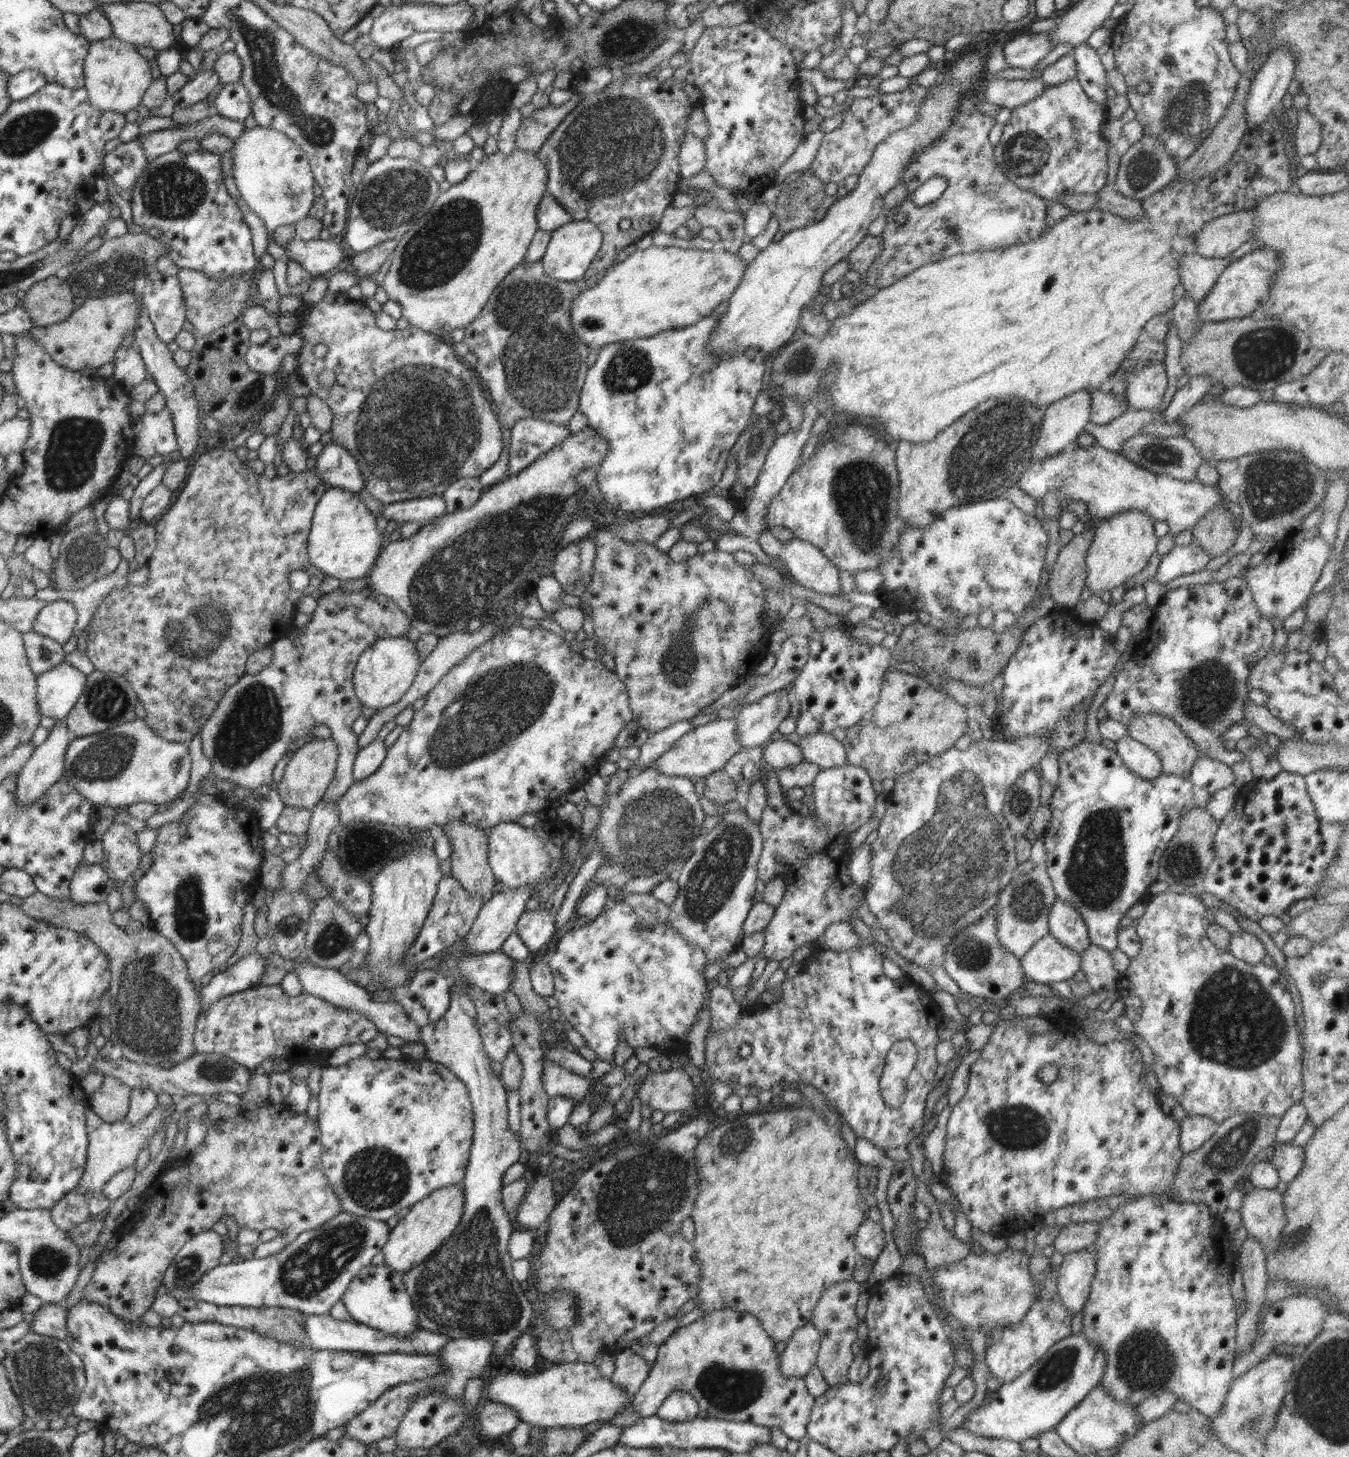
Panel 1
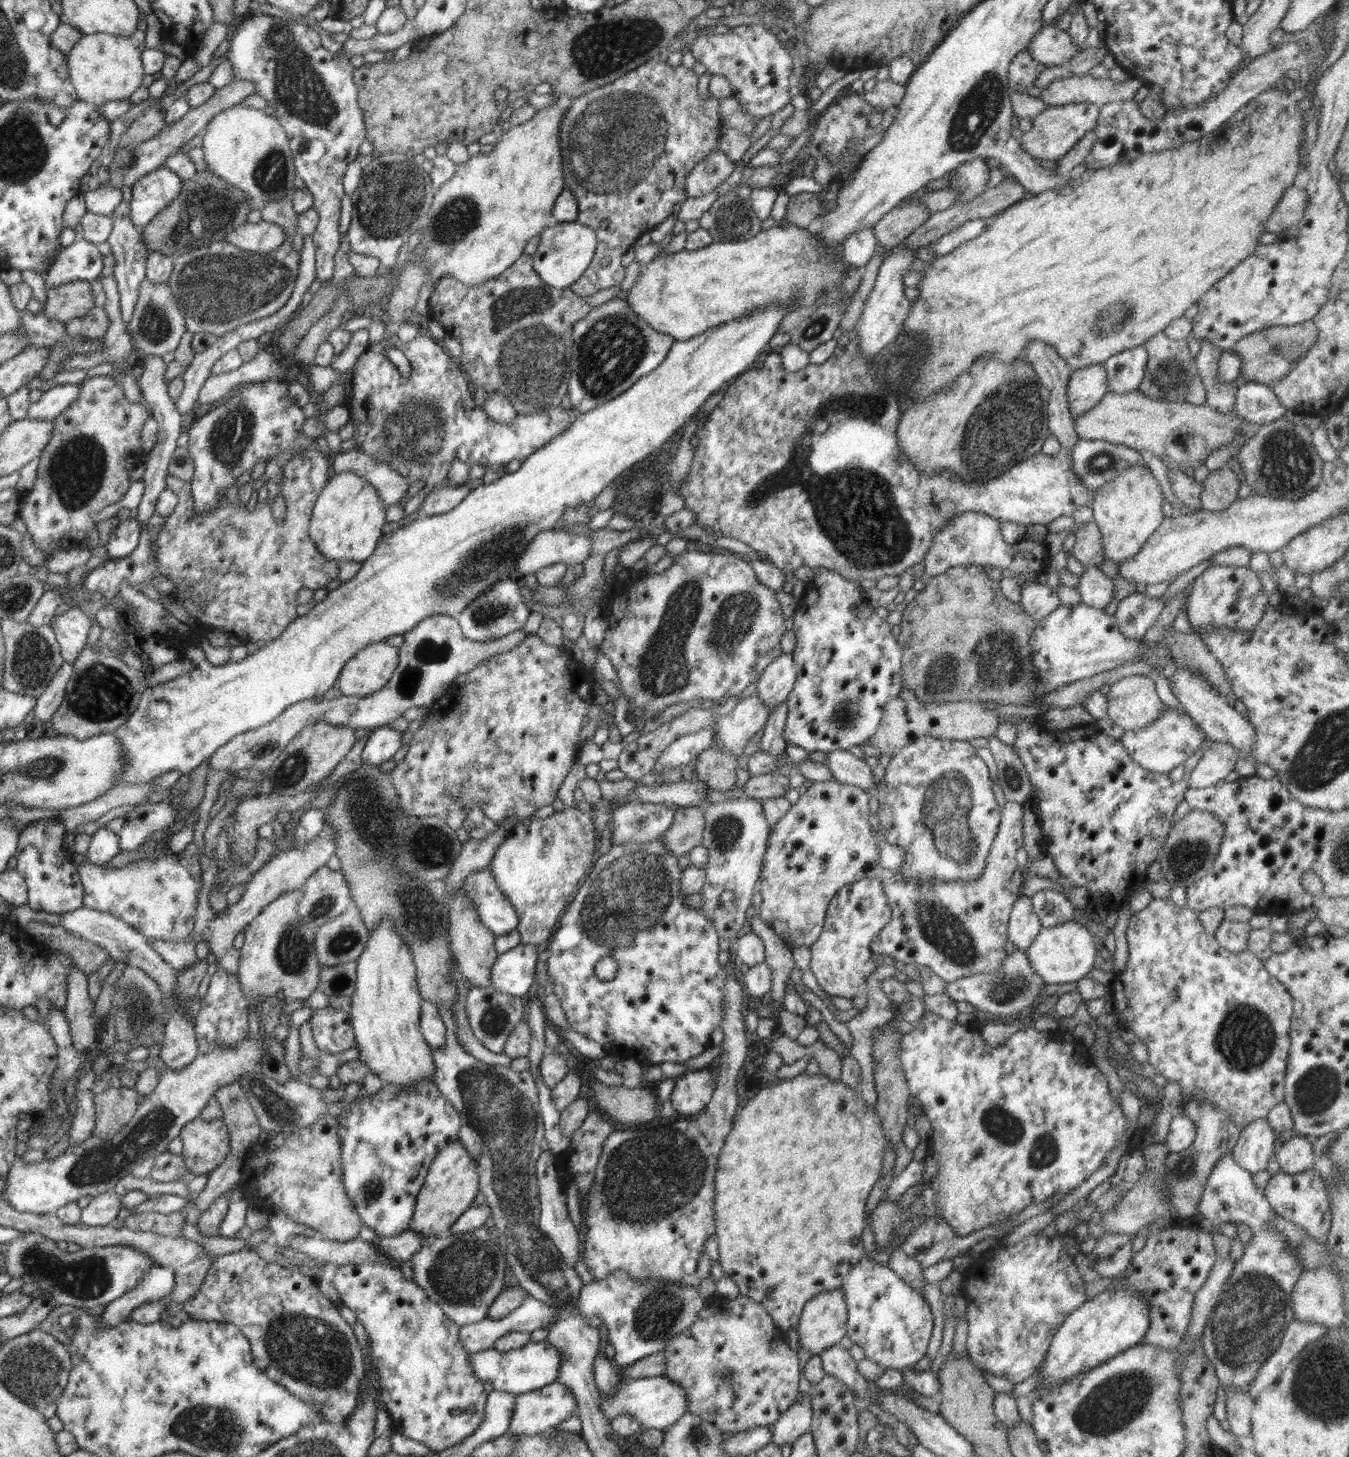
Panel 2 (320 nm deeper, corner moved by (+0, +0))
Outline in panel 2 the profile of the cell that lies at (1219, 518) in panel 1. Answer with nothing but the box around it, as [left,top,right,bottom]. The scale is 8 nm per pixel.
[1201,466,1240,512]

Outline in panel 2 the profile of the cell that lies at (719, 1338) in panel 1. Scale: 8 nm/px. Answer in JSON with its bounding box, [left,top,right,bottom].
[663,1295,800,1432]

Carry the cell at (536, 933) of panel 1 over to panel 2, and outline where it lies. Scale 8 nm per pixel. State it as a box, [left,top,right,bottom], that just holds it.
[460,868,519,937]

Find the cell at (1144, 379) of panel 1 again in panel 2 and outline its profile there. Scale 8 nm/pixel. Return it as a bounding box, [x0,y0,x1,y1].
[1103,345,1148,393]

